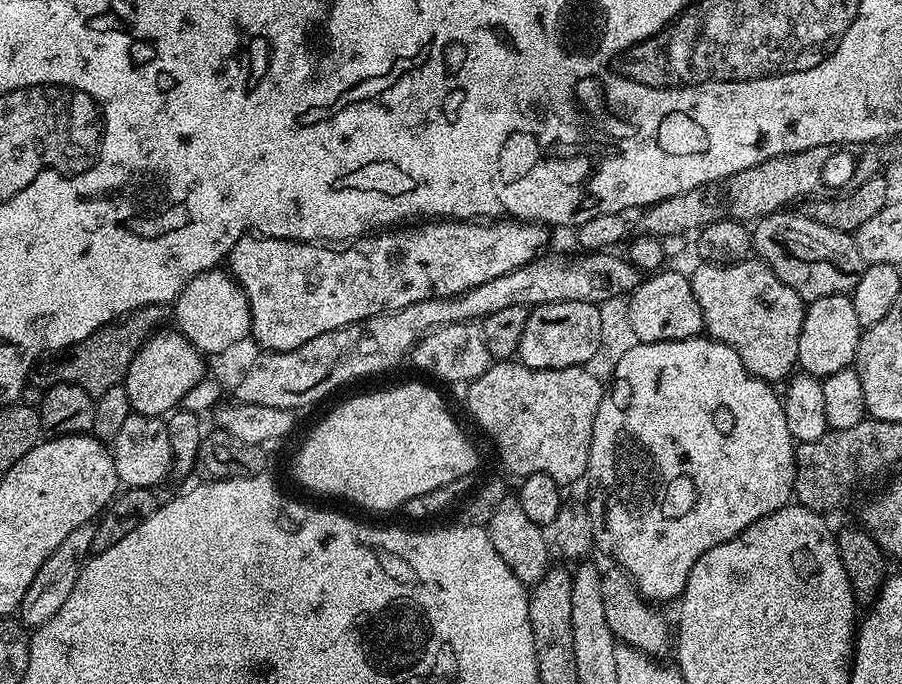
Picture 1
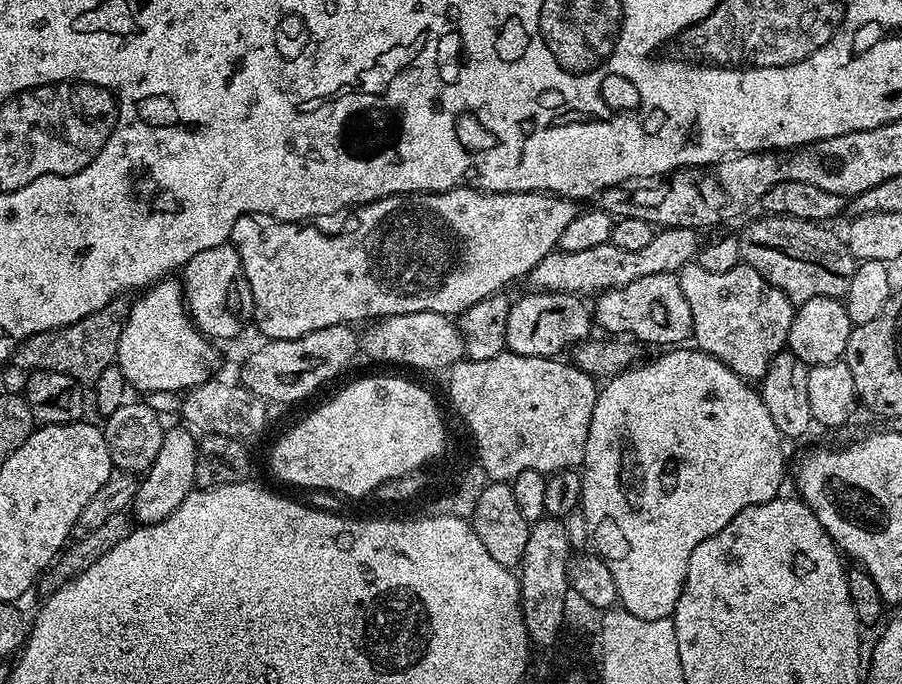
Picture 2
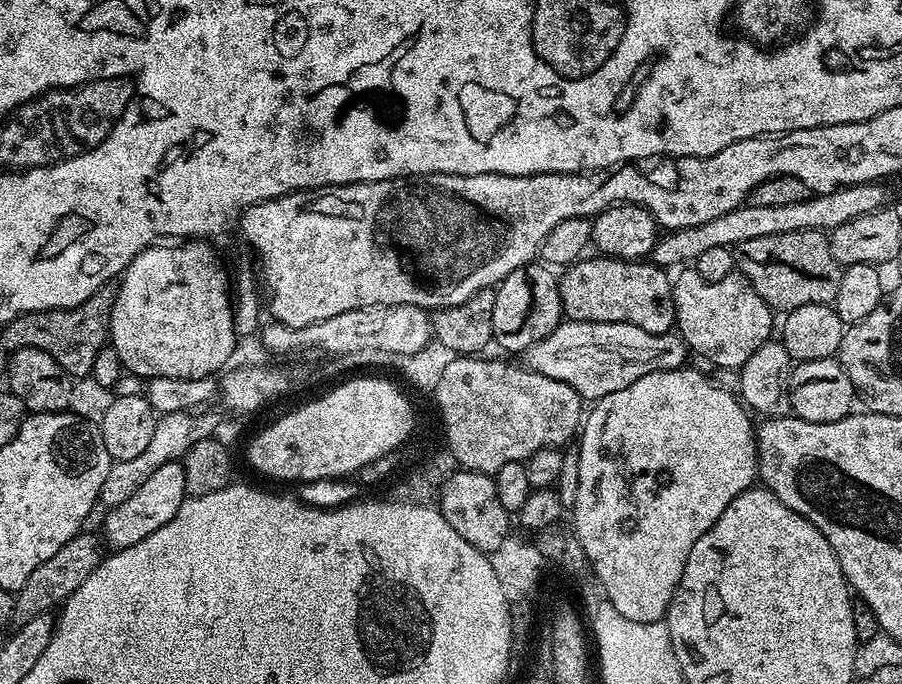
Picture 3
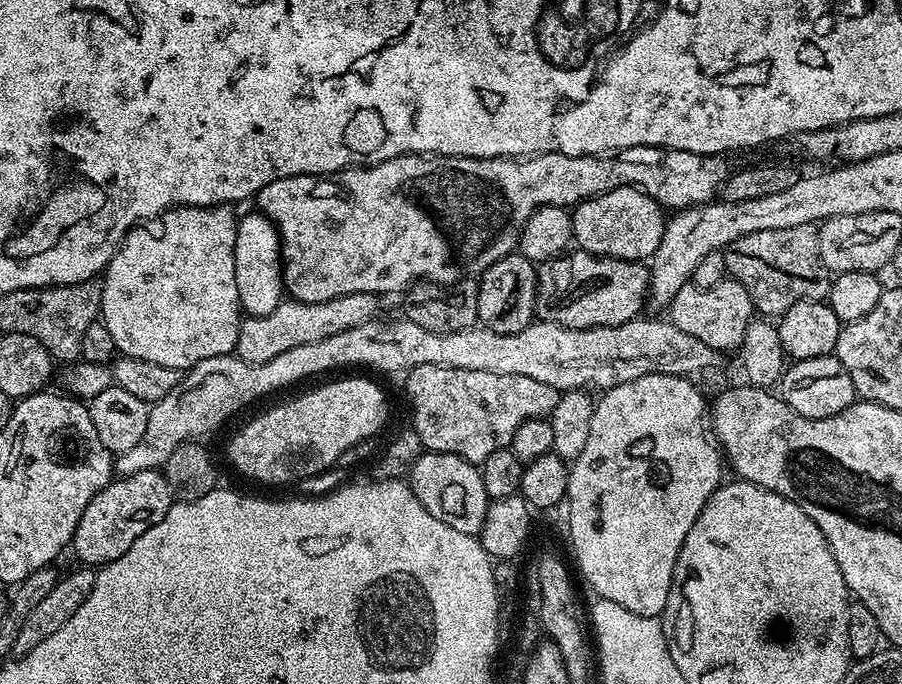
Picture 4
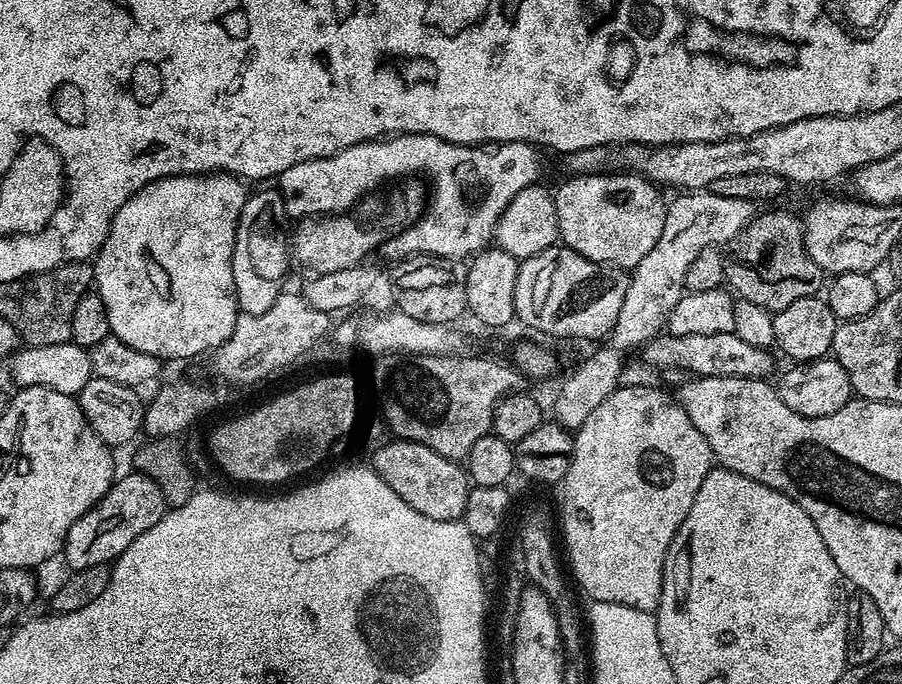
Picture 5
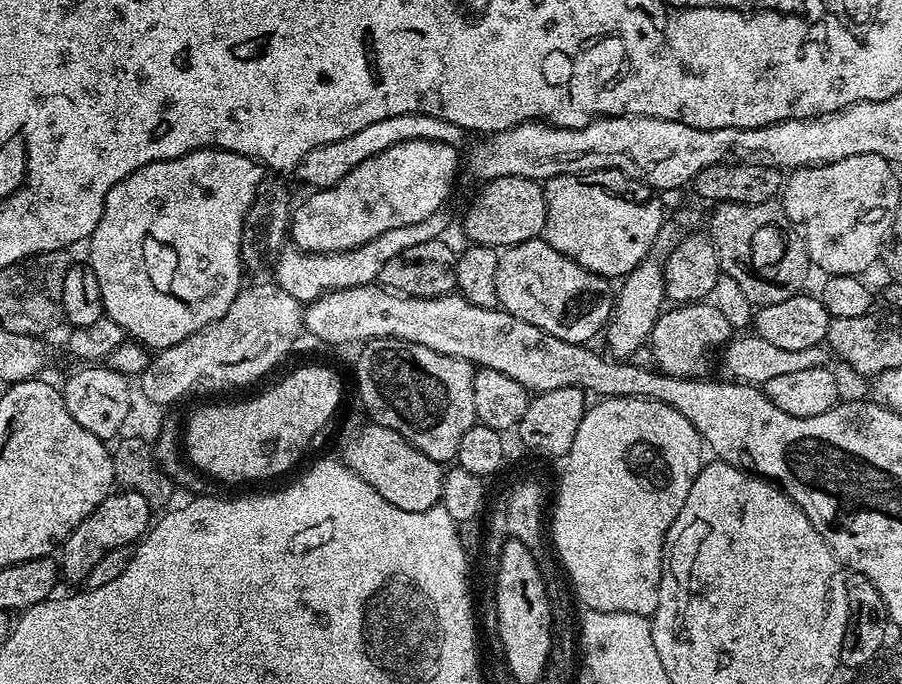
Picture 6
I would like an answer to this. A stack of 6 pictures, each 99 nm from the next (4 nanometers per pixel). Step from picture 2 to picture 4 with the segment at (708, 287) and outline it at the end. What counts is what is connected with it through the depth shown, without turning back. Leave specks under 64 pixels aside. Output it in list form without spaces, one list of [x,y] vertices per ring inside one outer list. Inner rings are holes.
[[[725,278],[718,282],[718,286],[700,288],[689,282],[674,294],[672,303],[666,309],[667,319],[671,320],[682,334],[690,334],[714,351],[727,354],[728,351],[739,349],[743,342],[743,335],[747,327],[754,319],[754,309],[750,294],[746,294],[746,286],[739,284],[737,280]]]

